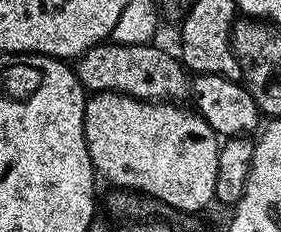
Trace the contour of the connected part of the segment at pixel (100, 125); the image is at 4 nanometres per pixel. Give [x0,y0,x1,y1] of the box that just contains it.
[85,91,219,213]

